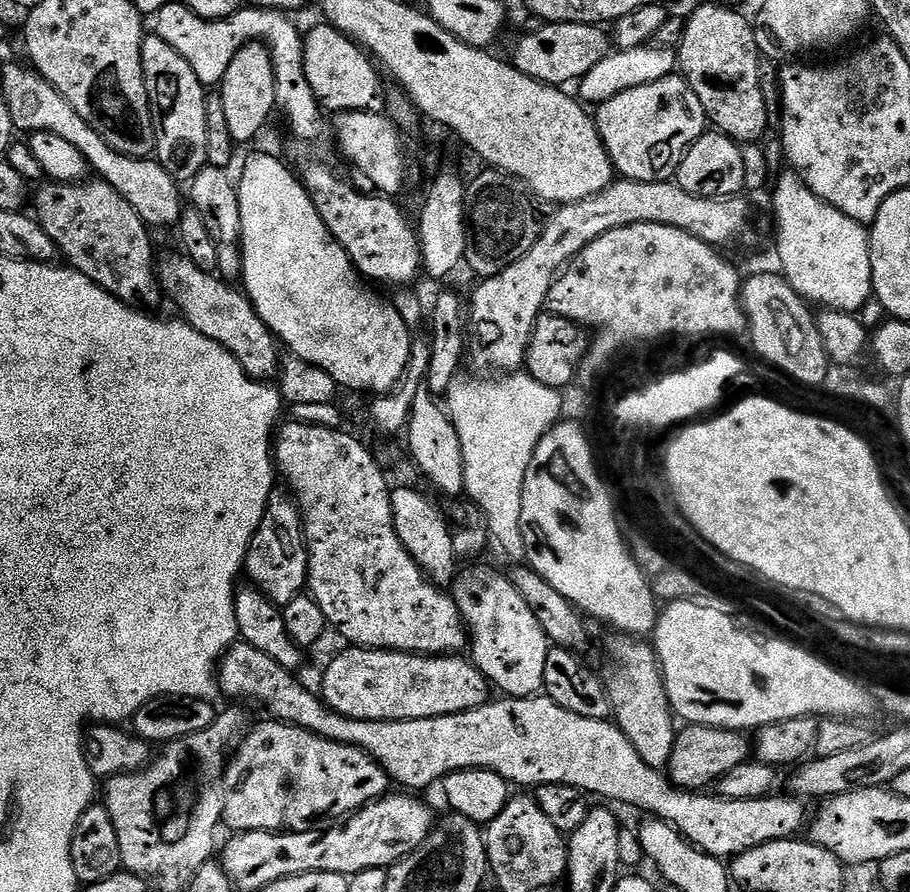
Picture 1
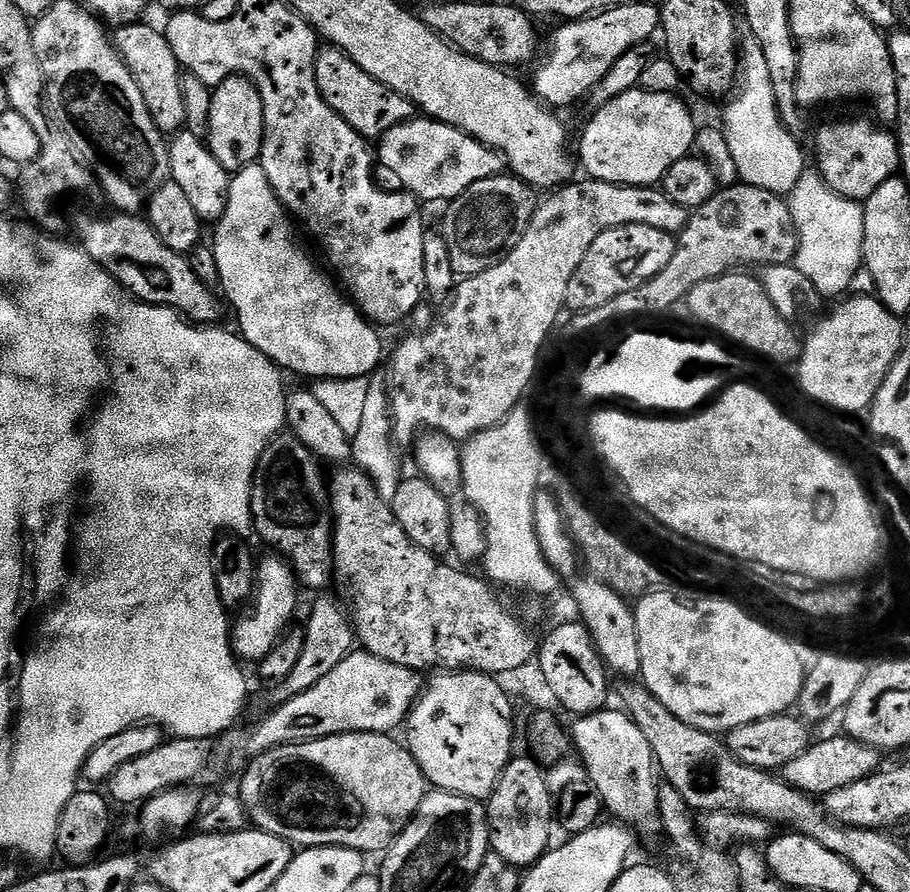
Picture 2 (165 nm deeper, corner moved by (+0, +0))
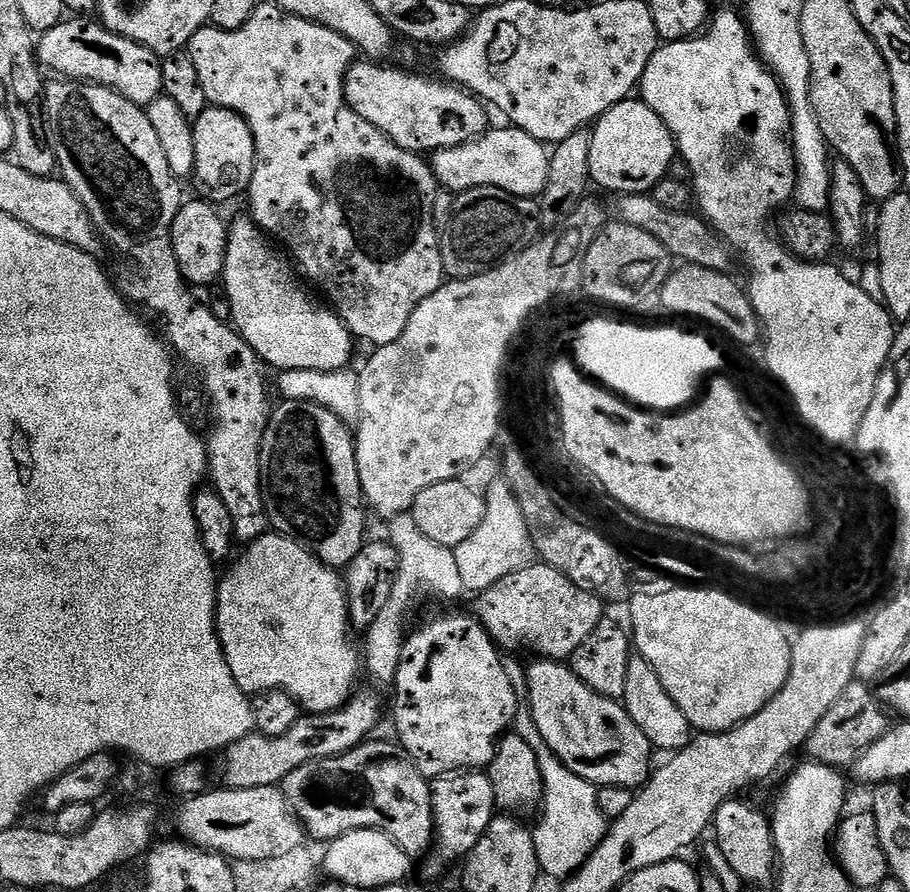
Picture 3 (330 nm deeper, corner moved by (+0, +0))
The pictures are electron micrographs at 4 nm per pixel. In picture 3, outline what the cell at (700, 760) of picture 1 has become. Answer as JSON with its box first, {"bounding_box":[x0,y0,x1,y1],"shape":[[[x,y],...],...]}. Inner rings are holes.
{"bounding_box":[806,682,890,770],"shape":[[[853,682],[846,686],[846,690],[826,710],[813,730],[807,736],[806,748],[813,761],[818,764],[828,764],[831,768],[844,770],[844,767],[855,765],[858,757],[878,738],[884,736],[884,731],[890,726],[890,716],[883,704],[880,703],[877,693],[872,692],[867,683]]]}

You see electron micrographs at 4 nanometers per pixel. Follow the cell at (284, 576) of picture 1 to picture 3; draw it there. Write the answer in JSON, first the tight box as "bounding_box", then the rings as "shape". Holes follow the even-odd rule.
{"bounding_box":[260,400,366,570],"shape":[[[284,400],[277,408],[275,405],[268,417],[268,429],[262,438],[260,485],[271,531],[303,544],[331,568],[344,570],[350,562],[354,562],[358,550],[362,550],[366,542],[366,501],[364,491],[360,488],[354,432],[349,425],[344,424],[342,418],[338,418],[326,406],[310,401]]]}

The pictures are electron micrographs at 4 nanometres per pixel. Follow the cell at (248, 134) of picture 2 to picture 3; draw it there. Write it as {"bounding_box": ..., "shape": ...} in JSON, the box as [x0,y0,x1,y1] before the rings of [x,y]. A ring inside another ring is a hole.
{"bounding_box":[194,106,256,202],"shape":[[[210,106],[201,116],[195,117],[194,181],[200,187],[199,195],[209,202],[243,197],[256,169],[256,143],[248,123],[234,110]]]}

